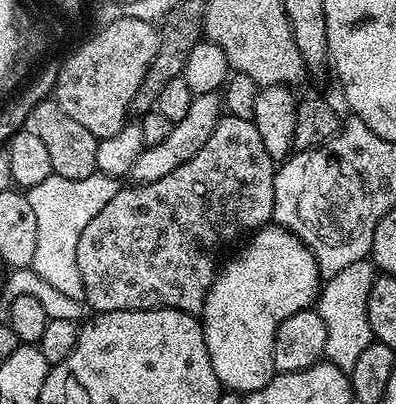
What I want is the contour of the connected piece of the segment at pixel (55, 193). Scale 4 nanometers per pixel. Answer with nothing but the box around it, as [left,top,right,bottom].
[28,172,120,300]

